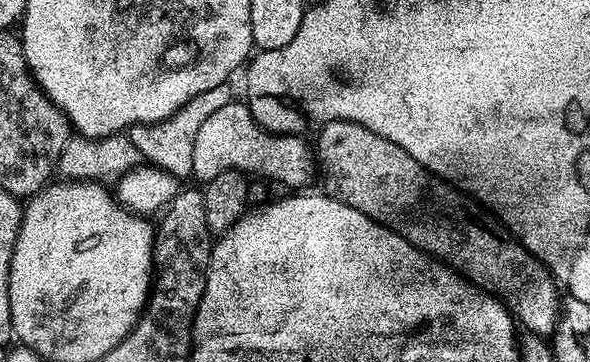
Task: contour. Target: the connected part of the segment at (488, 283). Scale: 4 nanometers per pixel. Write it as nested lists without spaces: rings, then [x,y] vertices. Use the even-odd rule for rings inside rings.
[[[339,118],[320,127],[315,138],[318,174],[320,178],[324,177],[322,190],[329,198],[342,204],[350,204],[350,208],[358,208],[358,212],[370,216],[370,220],[398,232],[398,236],[410,240],[410,244],[418,247],[424,254],[437,258],[463,278],[492,294],[507,306],[527,333],[541,336],[554,334],[562,301],[558,283],[553,278],[552,271],[543,266],[495,214],[467,194],[449,186],[443,178],[438,178],[422,168],[422,164],[418,164],[418,160],[414,160],[410,152],[398,148],[398,144],[390,144],[390,140],[370,132],[370,128],[362,128],[362,124]]]

